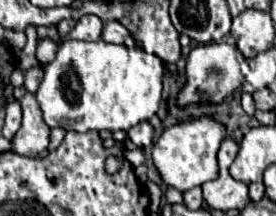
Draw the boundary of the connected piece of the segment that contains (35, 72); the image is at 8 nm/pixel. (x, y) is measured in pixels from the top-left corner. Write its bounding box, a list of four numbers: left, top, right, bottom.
[25,66,43,92]

